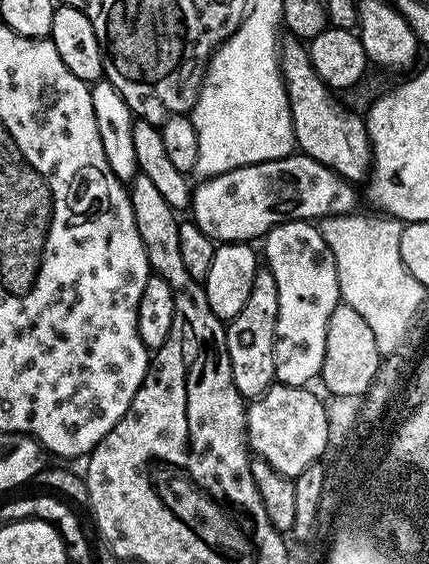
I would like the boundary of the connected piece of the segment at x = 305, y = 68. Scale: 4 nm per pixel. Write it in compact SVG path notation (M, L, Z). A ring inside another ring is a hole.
M292 36L286 39L286 42L284 39L280 43L279 57L281 79L285 81L285 91L289 97L296 149L311 160L319 160L319 164L323 164L346 182L364 183L373 164L373 145L369 142L364 117L340 106L333 99L336 98L334 91L327 84L323 84L323 80L319 80L319 72L315 72L315 64L311 64L308 45Z

